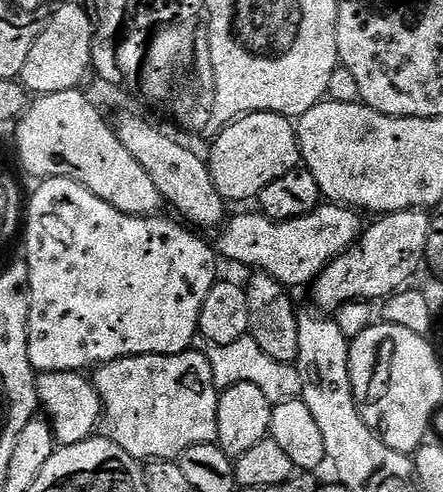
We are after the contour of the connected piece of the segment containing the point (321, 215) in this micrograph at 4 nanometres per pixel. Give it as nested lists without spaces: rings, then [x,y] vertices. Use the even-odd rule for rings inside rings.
[[[323,203],[321,206],[309,212],[307,216],[301,216],[295,220],[269,220],[267,216],[255,214],[255,216],[234,216],[227,219],[221,229],[216,248],[222,252],[234,264],[243,264],[249,270],[261,270],[276,278],[281,284],[293,286],[293,284],[313,285],[318,275],[330,265],[338,256],[348,251],[364,231],[363,217],[353,208],[341,204]]]

